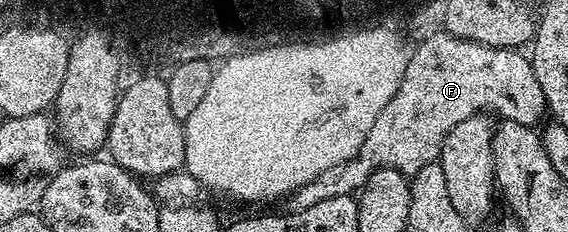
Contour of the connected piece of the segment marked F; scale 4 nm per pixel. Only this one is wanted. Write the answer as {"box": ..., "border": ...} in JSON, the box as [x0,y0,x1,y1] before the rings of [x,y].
{"box":[288,31,547,210],"border":[[[434,31],[423,37],[426,38],[419,45],[417,42],[413,46],[410,62],[404,71],[404,79],[396,95],[392,95],[384,111],[376,115],[376,123],[372,123],[372,131],[368,131],[360,151],[352,159],[336,167],[330,167],[316,179],[304,183],[304,187],[289,194],[288,202],[290,201],[291,210],[316,207],[316,203],[324,203],[324,199],[357,194],[366,186],[366,182],[377,169],[395,169],[408,179],[413,177],[416,171],[420,171],[420,167],[428,167],[441,158],[444,139],[448,139],[448,131],[452,131],[456,123],[464,123],[464,119],[481,114],[483,111],[489,111],[491,114],[502,113],[498,115],[505,120],[531,127],[537,126],[539,124],[537,121],[542,116],[547,116],[544,91],[540,91],[540,79],[536,79],[536,71],[527,54],[525,57],[518,49],[498,49],[497,46],[488,47],[475,41],[465,41],[445,31]]]}

